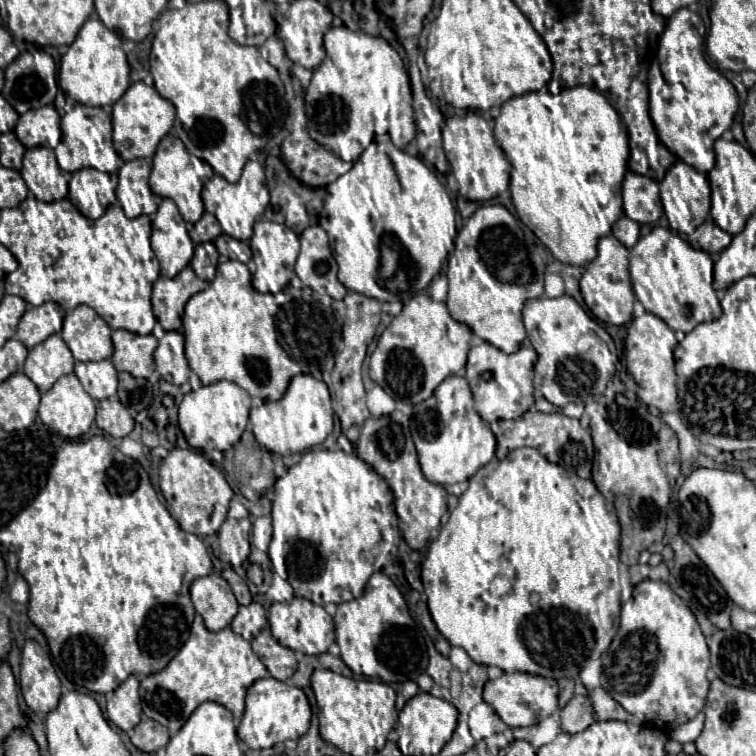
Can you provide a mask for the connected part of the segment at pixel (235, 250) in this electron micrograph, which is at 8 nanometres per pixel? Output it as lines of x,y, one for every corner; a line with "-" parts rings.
225,233
215,239
215,247
217,247
217,251
219,251
219,255
223,259
235,259
235,261
241,261
241,263
247,263
251,259
249,243
233,239
233,237
225,235

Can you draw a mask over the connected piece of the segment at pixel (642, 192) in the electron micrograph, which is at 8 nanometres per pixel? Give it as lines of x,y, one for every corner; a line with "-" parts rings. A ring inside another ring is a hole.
629,171
623,181
623,211
641,225
655,225
663,215
659,185
651,177

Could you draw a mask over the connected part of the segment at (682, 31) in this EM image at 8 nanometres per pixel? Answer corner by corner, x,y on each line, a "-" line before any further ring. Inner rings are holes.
679,9
667,21
648,73
649,115
659,139
681,161
699,169
699,173
709,173
713,169
713,141
731,127
739,105
735,87
703,57
706,33
697,13

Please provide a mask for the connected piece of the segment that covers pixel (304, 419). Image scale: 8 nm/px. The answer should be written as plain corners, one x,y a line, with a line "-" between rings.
297,375
279,401
265,401
261,407
253,407
249,419
257,443
269,453
283,457
303,453
305,449
323,443
333,431
331,395
327,385
313,375

